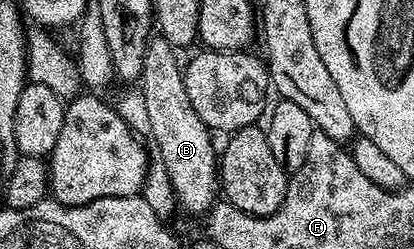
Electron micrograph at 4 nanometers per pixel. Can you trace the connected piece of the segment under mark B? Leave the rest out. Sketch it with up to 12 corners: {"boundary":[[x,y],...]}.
{"boundary":[[149,38],[138,90],[179,210],[218,199],[218,147],[170,41]]}

